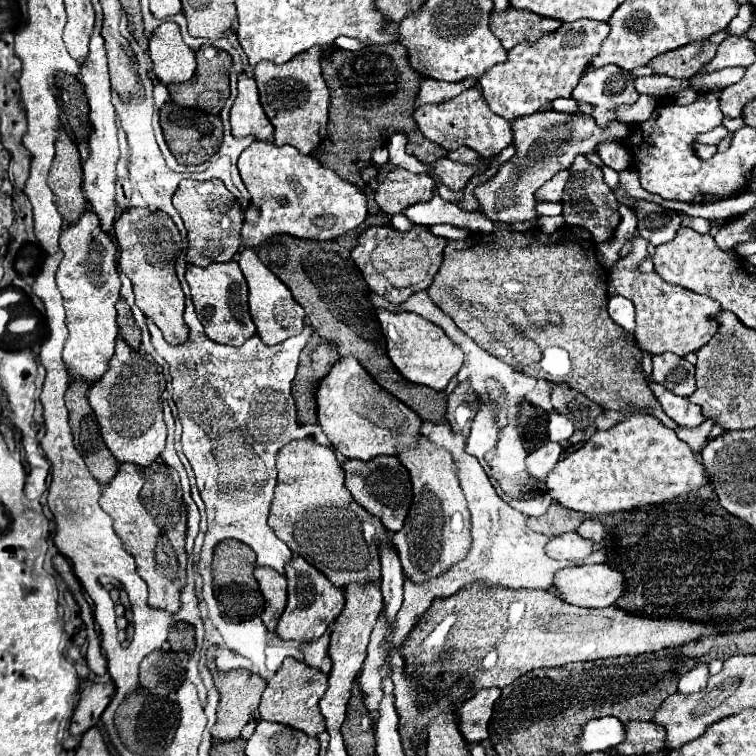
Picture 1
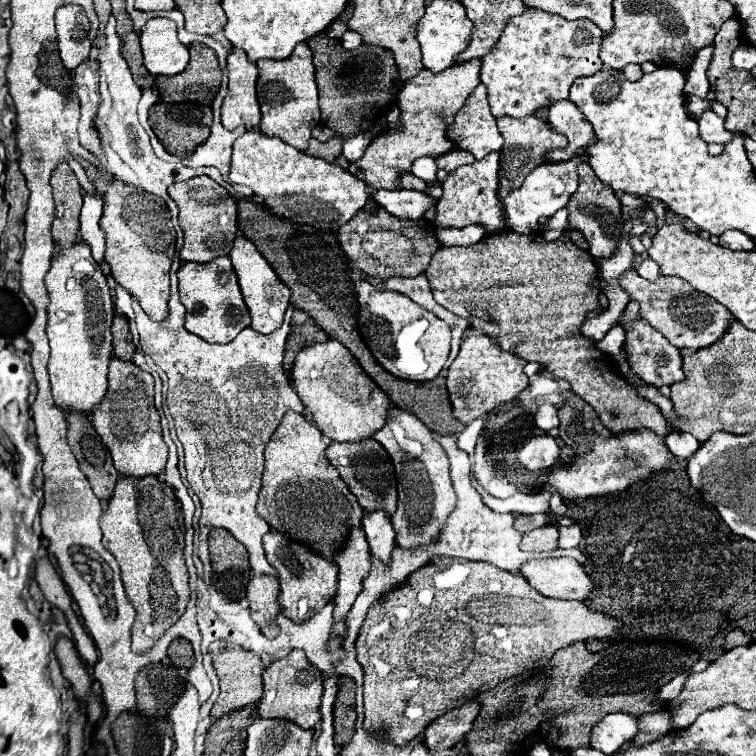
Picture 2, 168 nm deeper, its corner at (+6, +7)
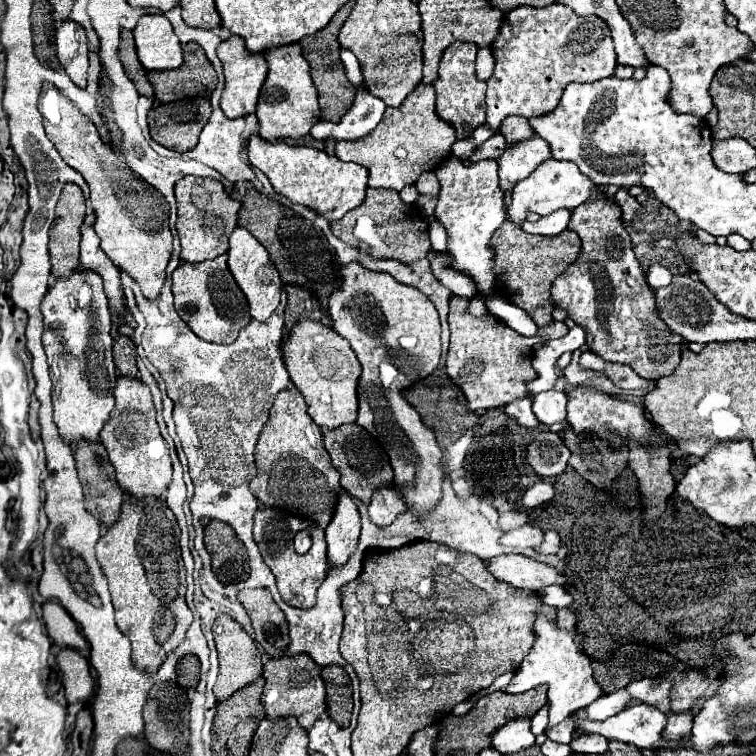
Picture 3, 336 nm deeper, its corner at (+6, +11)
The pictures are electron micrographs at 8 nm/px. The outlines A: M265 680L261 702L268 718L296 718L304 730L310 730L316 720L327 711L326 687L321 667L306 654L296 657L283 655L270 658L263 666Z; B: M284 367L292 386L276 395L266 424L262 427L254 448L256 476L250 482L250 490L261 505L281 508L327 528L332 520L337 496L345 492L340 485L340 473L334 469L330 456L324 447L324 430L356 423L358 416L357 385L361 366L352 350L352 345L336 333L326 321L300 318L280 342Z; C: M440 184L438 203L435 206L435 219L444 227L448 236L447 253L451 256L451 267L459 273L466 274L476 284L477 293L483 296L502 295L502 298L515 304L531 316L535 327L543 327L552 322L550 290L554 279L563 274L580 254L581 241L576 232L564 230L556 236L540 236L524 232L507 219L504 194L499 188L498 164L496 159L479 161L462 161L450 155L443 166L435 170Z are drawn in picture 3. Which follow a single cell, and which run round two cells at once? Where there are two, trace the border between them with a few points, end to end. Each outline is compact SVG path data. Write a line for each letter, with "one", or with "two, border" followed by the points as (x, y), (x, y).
A: one
B: two, border (292, 386), (303, 396), (309, 417), (323, 430)
C: two, border (507, 219), (493, 232), (490, 238), (494, 249), (495, 292)

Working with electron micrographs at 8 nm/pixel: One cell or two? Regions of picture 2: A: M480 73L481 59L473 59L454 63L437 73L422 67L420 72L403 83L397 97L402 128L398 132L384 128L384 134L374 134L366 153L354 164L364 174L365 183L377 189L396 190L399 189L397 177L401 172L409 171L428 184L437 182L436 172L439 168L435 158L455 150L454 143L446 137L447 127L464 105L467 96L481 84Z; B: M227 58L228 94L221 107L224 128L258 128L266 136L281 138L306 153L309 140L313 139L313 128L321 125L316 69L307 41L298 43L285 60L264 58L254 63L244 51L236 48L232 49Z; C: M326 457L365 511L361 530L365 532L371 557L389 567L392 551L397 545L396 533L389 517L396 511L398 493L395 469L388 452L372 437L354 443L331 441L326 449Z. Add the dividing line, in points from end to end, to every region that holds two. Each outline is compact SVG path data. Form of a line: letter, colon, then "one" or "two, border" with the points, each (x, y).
A: two, border (434, 158), (429, 155), (418, 157), (411, 164), (411, 170)
B: two, border (255, 63), (258, 70), (255, 91), (260, 111), (258, 127)
C: two, border (365, 513), (381, 510), (388, 517)

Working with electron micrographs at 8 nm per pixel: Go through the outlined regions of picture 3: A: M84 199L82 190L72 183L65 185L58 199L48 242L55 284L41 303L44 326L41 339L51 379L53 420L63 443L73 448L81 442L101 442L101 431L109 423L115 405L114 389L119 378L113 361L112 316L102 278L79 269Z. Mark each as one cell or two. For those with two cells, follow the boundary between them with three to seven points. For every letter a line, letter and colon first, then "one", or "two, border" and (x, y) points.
A: two, border (79, 269), (76, 269), (66, 278), (55, 279)

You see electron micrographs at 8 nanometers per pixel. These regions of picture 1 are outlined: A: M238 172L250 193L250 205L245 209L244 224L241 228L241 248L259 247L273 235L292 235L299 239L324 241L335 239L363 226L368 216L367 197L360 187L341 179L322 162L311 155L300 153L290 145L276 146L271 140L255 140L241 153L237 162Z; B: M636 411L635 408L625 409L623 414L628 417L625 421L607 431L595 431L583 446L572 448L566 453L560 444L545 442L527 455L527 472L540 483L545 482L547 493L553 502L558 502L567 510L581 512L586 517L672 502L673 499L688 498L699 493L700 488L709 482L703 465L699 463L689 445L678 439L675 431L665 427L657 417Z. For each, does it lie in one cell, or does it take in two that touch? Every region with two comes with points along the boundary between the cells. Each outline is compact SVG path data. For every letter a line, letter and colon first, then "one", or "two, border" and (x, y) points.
A: one
B: two, border (564, 453), (547, 473), (545, 481)

